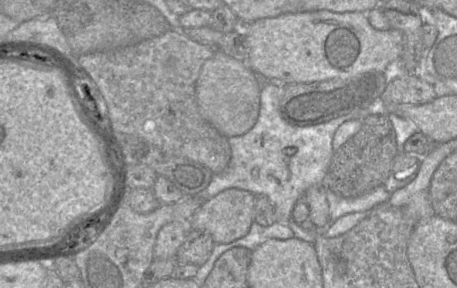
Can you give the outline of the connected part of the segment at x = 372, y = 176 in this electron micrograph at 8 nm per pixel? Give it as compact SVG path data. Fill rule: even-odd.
M368 114L360 120L363 125L360 131L334 152L328 171L322 181L325 189L331 190L340 197L352 198L361 196L384 184L390 174L392 162L399 153L396 133L388 116L389 114Z

